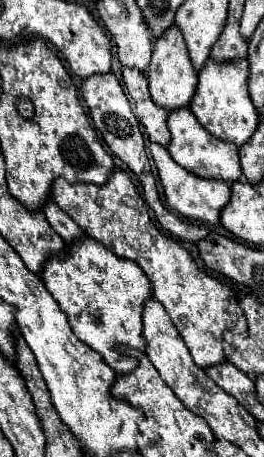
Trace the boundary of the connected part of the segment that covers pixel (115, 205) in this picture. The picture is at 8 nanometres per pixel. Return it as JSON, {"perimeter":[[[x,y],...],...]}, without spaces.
{"perimeter":[[[114,167],[104,185],[68,183],[64,179],[56,179],[50,195],[60,209],[84,229],[86,235],[94,237],[116,255],[132,259],[142,267],[152,285],[154,297],[166,307],[198,367],[206,369],[224,361],[222,331],[226,321],[244,317],[236,295],[230,287],[200,271],[190,253],[178,241],[156,229],[144,199],[138,195],[134,183],[122,169]]]}

